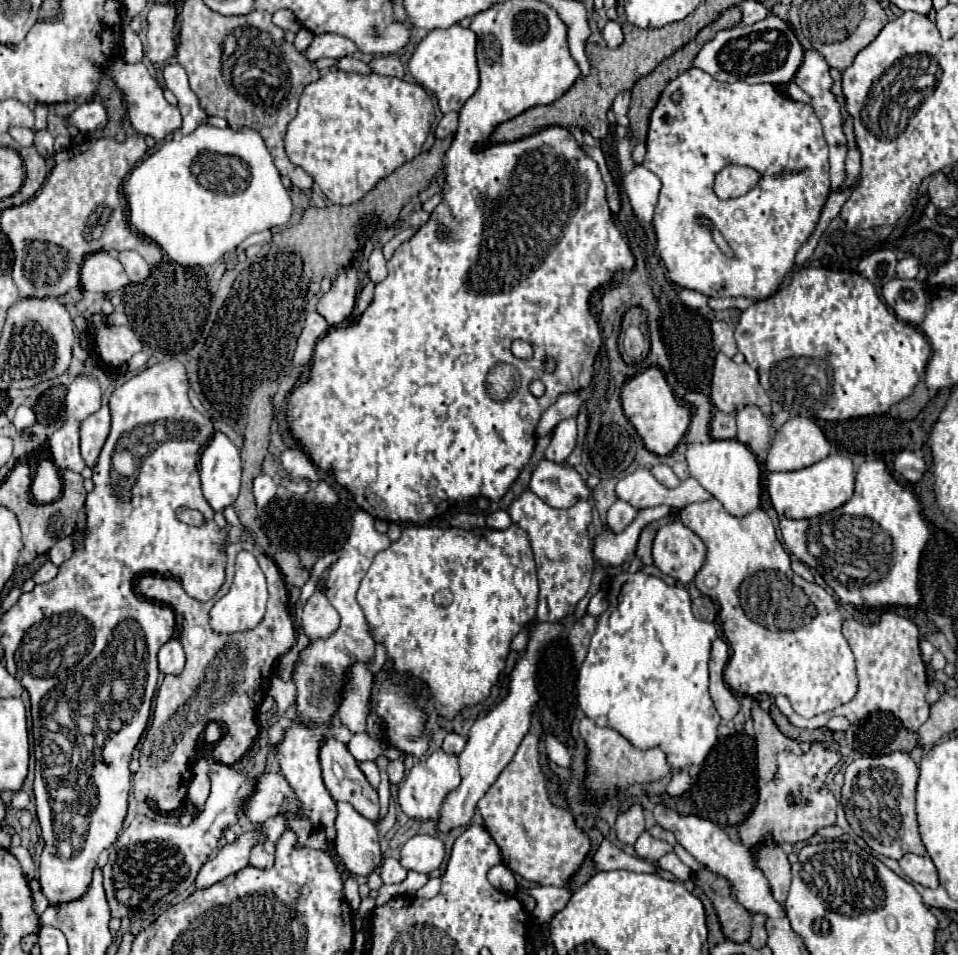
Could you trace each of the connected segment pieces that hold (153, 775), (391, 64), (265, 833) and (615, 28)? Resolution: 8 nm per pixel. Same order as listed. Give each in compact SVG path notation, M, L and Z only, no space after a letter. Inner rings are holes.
M240 541L236 545L230 543L226 555L226 579L218 595L210 601L196 601L188 597L182 585L170 577L144 575L138 583L138 589L144 597L170 605L184 619L184 633L180 635L180 643L186 653L186 667L178 677L164 677L156 695L152 723L138 747L140 769L132 775L132 793L136 801L152 799L160 811L174 811L184 803L190 781L190 765L196 761L198 753L206 753L224 765L234 765L244 757L244 753L248 753L258 737L258 725L254 721L258 703L264 699L270 687L276 661L296 641L296 629L288 613L288 589L276 563L250 541ZM242 549L250 551L258 559L268 579L270 597L266 615L254 631L244 631L242 635L214 635L208 625L208 613L214 601L230 589L230 579L234 577L234 559ZM212 721L224 725L224 737L210 749L202 749L200 735Z
M382 55L382 57L374 57L368 67L378 73L378 75L392 75L402 79L404 77L404 67L400 63L400 59L396 55Z
M358 511L352 519L352 531L346 541L346 545L338 551L338 559L328 567L328 577L324 583L324 595L340 615L340 627L326 639L316 639L306 645L306 649L300 653L296 667L292 671L292 681L296 683L298 695L296 695L296 717L292 725L284 731L284 737L278 745L274 745L274 753L280 765L280 773L286 777L290 787L294 789L296 797L302 803L302 811L294 813L292 817L272 817L258 825L256 829L244 831L236 837L234 843L226 843L220 847L210 859L202 865L198 877L196 877L196 889L208 887L210 883L216 883L218 879L224 879L226 875L232 875L234 871L240 871L248 865L248 857L254 845L270 841L276 843L284 831L292 829L302 845L328 851L330 855L336 855L334 849L334 821L336 821L336 803L332 795L328 793L322 771L320 771L320 747L326 741L326 733L330 729L330 723L334 715L338 713L340 701L342 701L342 689L348 679L348 669L354 663L366 663L370 665L374 661L374 639L370 635L368 623L362 615L360 605L356 603L356 591L360 587L362 577L366 575L372 559L376 553L388 549L390 539L386 533L378 533L374 529L374 517L370 517L366 511Z
M608 21L602 29L602 37L610 49L616 49L622 43L622 29L616 21Z

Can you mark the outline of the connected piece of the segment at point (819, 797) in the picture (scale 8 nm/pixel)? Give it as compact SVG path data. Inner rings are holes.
M812 743L808 753L794 755L782 751L778 755L778 773L770 783L762 783L758 789L758 805L752 815L738 827L740 841L748 847L754 847L764 841L766 835L772 835L772 841L798 843L810 839L820 827L836 823L836 811L839 802L832 791L824 785L828 771L840 761L840 755L824 749L820 743Z

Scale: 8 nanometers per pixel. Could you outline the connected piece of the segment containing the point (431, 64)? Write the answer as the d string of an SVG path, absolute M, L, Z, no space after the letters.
M460 23L450 25L448 29L432 29L416 47L414 55L408 61L408 71L424 89L430 89L442 113L460 111L462 105L478 89L478 67L476 67L476 35L474 31L462 27Z

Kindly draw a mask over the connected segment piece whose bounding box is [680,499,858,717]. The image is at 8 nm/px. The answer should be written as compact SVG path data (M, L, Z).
M716 499L690 503L680 511L680 521L692 529L706 545L706 559L696 573L696 587L710 599L720 601L722 629L732 649L732 657L724 671L724 681L738 695L786 695L794 711L802 717L816 717L832 711L854 697L858 689L856 665L848 641L842 635L842 613L838 603L820 585L808 583L790 569L790 555L782 549L776 529L766 511L756 509L738 519L724 511Z

